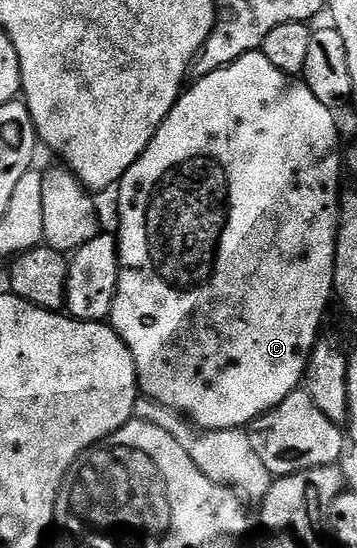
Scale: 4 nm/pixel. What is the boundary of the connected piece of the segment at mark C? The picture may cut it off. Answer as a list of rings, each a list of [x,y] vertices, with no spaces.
[[[263,51],[250,52],[237,58],[237,62],[233,62],[221,70],[213,70],[213,74],[195,80],[180,96],[179,101],[173,106],[173,110],[169,110],[169,114],[165,118],[165,122],[161,122],[157,134],[153,134],[153,142],[149,142],[149,146],[143,151],[141,158],[137,158],[137,162],[133,162],[133,166],[129,166],[129,170],[117,185],[117,193],[119,192],[119,232],[117,231],[119,277],[109,317],[110,326],[119,335],[121,342],[125,342],[125,346],[129,346],[129,354],[133,354],[140,393],[146,399],[156,400],[161,406],[167,406],[169,410],[178,412],[180,416],[186,418],[194,427],[202,431],[212,432],[213,430],[229,430],[230,428],[250,426],[257,417],[264,416],[266,412],[273,410],[281,402],[285,402],[285,398],[289,398],[289,394],[296,391],[304,383],[310,354],[321,335],[319,327],[323,324],[323,315],[326,314],[327,307],[333,304],[335,294],[333,258],[337,250],[339,198],[341,195],[341,187],[339,188],[339,164],[341,168],[339,124],[335,121],[335,116],[336,113],[332,109],[321,106],[321,102],[317,102],[317,94],[313,94],[313,90],[309,90],[309,86],[303,83],[302,79],[289,77],[281,70],[277,70],[277,66],[273,66],[273,62],[269,62],[269,58],[265,58]]]

